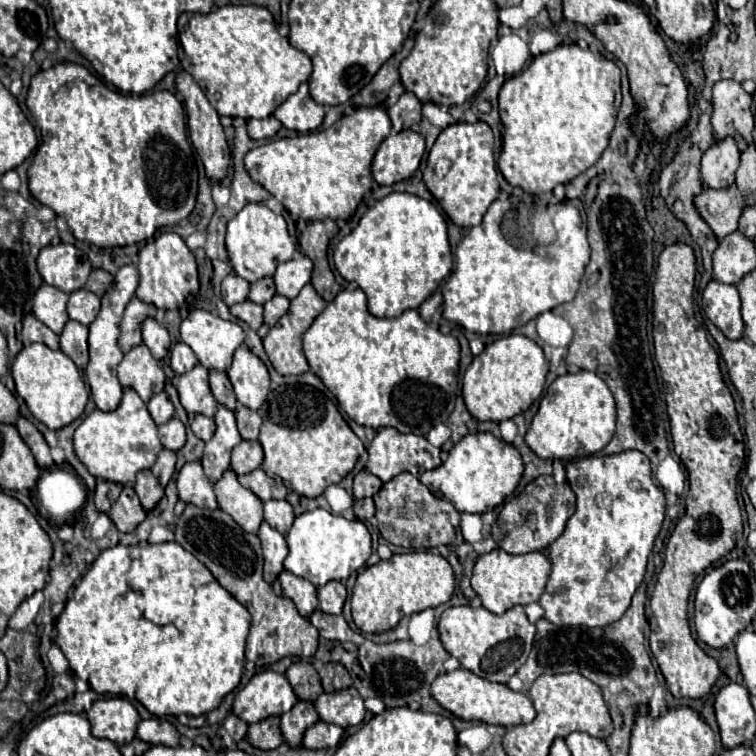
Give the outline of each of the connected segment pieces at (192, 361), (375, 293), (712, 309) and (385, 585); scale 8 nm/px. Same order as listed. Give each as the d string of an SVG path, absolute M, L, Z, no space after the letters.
M179 341L179 343L171 349L171 369L173 369L177 375L183 375L183 373L191 371L195 365L197 365L195 353L191 351L189 345L185 345L185 343Z
M391 193L377 201L361 217L359 225L343 237L333 251L335 269L345 281L355 281L367 295L369 311L375 317L397 317L407 309L417 309L437 285L451 273L453 257L447 241L447 225L437 207L411 193Z
M711 281L703 291L703 311L715 327L727 335L727 339L743 339L743 319L741 319L741 301L735 285L725 285Z
M431 551L393 555L389 561L379 561L377 565L371 565L359 573L351 595L353 621L365 633L385 633L397 627L405 615L447 603L453 595L453 589L455 577L445 557Z

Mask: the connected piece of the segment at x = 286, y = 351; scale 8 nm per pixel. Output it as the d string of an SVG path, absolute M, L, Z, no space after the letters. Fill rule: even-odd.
M307 285L303 287L303 291L291 299L291 307L289 311L277 321L277 325L267 333L267 337L263 339L263 345L265 345L265 353L271 361L271 365L275 367L275 371L279 375L303 375L305 371L309 371L309 365L307 365L307 359L303 355L303 349L301 349L301 337L303 333L311 327L311 323L315 321L315 317L325 309L325 301L315 293L313 285Z

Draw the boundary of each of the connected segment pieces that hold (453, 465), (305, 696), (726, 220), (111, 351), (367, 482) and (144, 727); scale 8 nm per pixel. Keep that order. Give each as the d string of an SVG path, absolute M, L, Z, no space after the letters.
M475 433L463 437L451 451L445 463L425 471L419 481L439 499L455 505L459 513L487 513L505 501L515 491L523 473L523 461L519 451L493 437L491 433Z
M293 663L285 677L301 701L315 701L323 691L317 669L311 663Z
M735 185L727 189L703 187L703 193L695 197L695 205L719 241L737 231L739 215L745 209Z
M123 265L115 273L111 289L101 299L101 311L99 311L97 319L89 325L89 365L85 369L85 375L87 375L89 387L91 387L93 401L95 401L97 409L101 409L101 411L115 411L115 407L119 407L119 403L121 403L123 389L121 389L121 385L117 381L117 367L119 367L119 363L123 359L123 353L117 347L119 319L121 319L121 313L123 313L125 305L135 295L137 285L139 285L137 265Z
M359 471L355 475L355 483L353 483L353 495L355 499L363 499L363 497L373 497L379 489L381 489L381 479L375 477L373 473L369 471Z
M165 719L141 721L137 727L137 737L149 745L159 745L159 743L163 743L165 747L177 747L179 745L177 729Z

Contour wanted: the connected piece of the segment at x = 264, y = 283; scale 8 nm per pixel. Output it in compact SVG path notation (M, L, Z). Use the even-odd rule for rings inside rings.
M263 277L255 283L251 283L251 291L249 291L249 301L263 305L265 301L269 301L275 295L275 283L273 277Z

